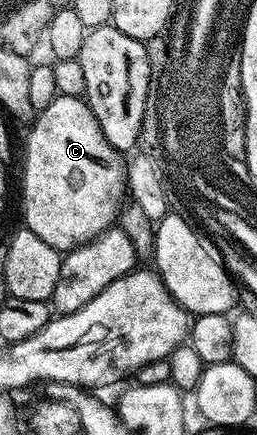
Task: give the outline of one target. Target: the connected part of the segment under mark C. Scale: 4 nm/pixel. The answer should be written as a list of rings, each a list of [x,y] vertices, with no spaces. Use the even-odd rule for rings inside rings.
[[[57,94],[44,111],[35,116],[28,135],[28,148],[24,151],[24,223],[46,245],[67,253],[96,239],[117,222],[126,203],[128,169],[126,159],[106,141],[94,113],[81,97]]]

